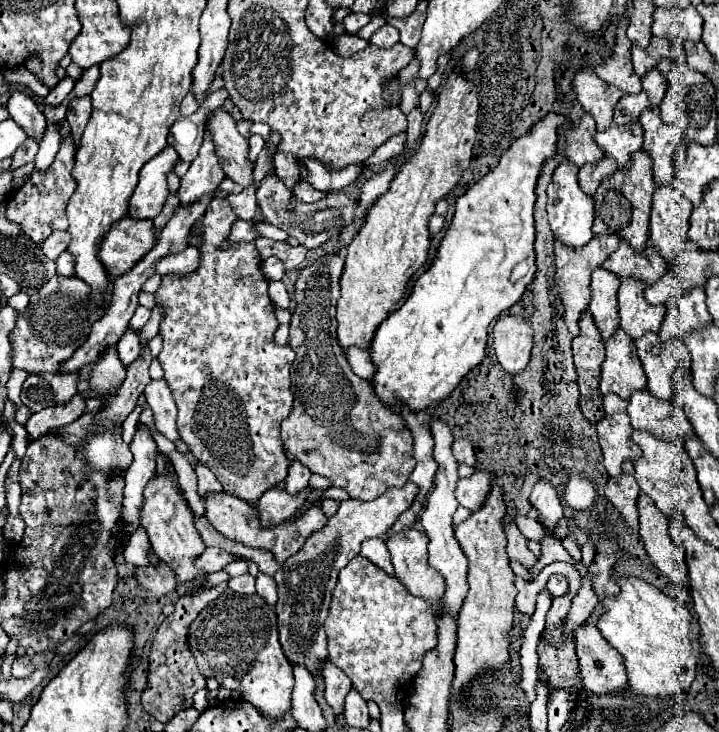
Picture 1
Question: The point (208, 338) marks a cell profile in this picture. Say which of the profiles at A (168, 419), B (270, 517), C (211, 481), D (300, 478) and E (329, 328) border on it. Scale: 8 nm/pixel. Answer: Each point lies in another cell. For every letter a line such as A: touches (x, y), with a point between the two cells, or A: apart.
A: touches (175, 406)
B: touches (263, 493)
C: touches (213, 473)
D: touches (287, 471)
E: touches (292, 396)

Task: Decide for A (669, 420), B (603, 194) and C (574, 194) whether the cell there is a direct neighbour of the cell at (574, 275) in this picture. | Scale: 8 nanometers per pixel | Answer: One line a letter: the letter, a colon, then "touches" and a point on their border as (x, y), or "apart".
A: apart
B: touches (609, 234)
C: touches (574, 247)

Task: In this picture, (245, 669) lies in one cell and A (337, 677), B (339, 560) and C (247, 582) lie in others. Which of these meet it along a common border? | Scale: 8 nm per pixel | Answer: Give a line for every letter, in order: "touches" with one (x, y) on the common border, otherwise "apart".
A: apart
B: touches (278, 637)
C: touches (241, 593)

